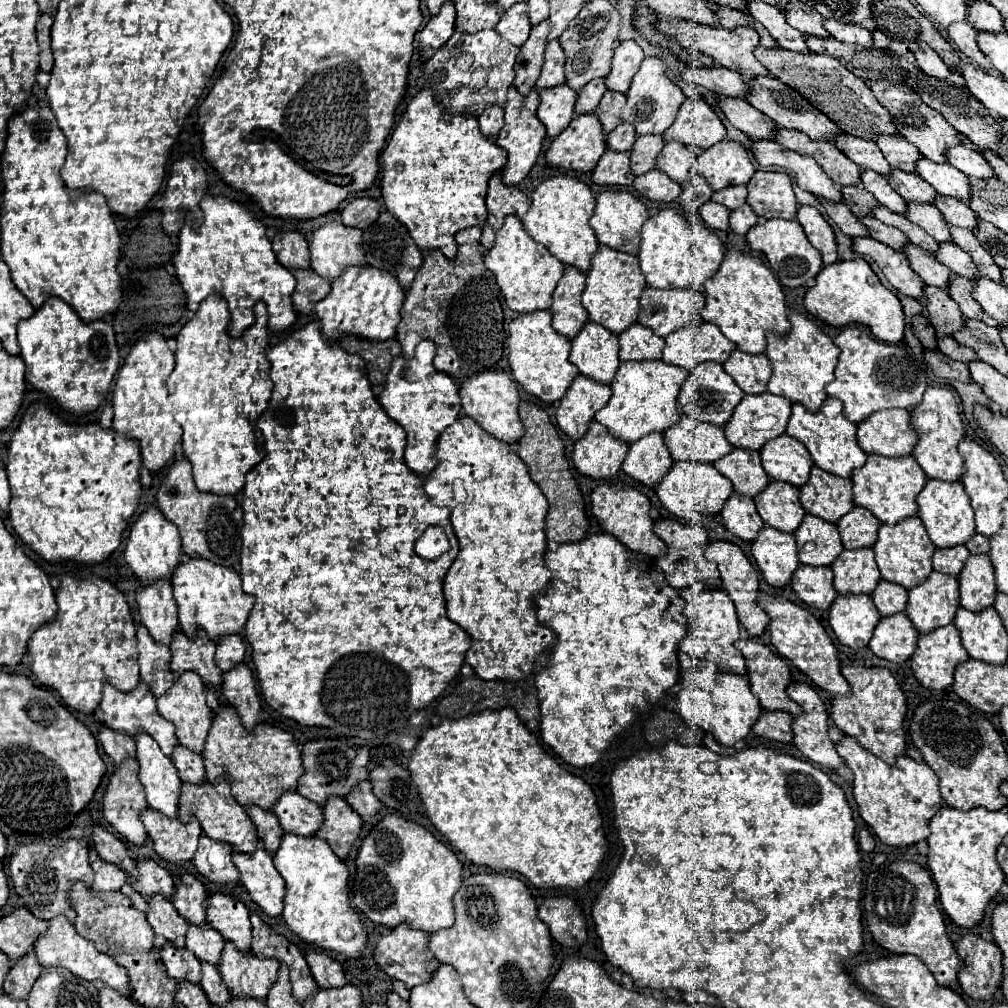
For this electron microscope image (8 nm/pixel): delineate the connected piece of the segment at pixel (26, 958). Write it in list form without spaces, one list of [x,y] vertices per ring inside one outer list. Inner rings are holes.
[[[34,952],[24,954],[10,968],[10,972],[8,972],[6,980],[4,980],[4,990],[10,992],[12,996],[26,998],[32,984],[34,984],[34,980],[40,976],[40,970],[42,970],[42,966],[38,964]]]

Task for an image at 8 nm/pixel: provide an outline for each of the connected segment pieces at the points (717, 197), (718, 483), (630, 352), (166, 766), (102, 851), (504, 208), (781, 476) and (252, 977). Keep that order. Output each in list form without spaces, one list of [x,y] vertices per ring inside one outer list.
[[[728,186],[712,194],[712,200],[718,204],[724,204],[730,210],[736,210],[746,202],[746,186]]]
[[[678,460],[658,482],[656,494],[672,517],[683,522],[696,523],[702,514],[716,514],[722,510],[724,500],[728,500],[728,496],[732,494],[732,484],[712,464]]]
[[[632,324],[620,336],[620,360],[656,360],[662,358],[664,338],[656,336],[644,324]]]
[[[138,732],[136,742],[136,760],[140,764],[138,778],[146,790],[146,800],[150,808],[176,818],[178,796],[180,796],[180,776],[172,760],[158,748],[158,742],[146,734]]]
[[[96,824],[92,838],[94,838],[94,848],[96,848],[96,852],[100,854],[102,860],[118,864],[128,874],[136,874],[134,860],[128,856],[126,844],[118,836],[114,836],[106,826]]]
[[[496,172],[490,182],[488,182],[488,196],[486,196],[486,206],[488,206],[488,220],[486,226],[490,228],[500,228],[494,224],[500,224],[506,214],[516,214],[518,206],[528,202],[528,196],[522,194],[518,186],[506,186],[502,182],[500,172]]]
[[[782,434],[768,440],[762,448],[762,466],[772,480],[784,480],[796,484],[798,488],[806,484],[812,468],[812,456],[802,442]]]
[[[226,940],[220,954],[218,970],[232,994],[266,998],[270,984],[276,980],[280,962],[276,958],[258,958],[252,952],[240,952],[234,942]]]

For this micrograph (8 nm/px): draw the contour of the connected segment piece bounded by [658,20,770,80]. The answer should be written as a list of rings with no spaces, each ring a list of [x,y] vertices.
[[[660,20],[658,26],[664,28],[664,34],[682,42],[682,46],[696,48],[696,50],[712,56],[720,66],[738,72],[740,76],[744,76],[744,80],[752,80],[756,76],[768,76],[770,74],[754,56],[754,48],[760,44],[760,36],[752,28],[726,30],[722,26],[702,26],[702,24],[692,22],[692,20]]]

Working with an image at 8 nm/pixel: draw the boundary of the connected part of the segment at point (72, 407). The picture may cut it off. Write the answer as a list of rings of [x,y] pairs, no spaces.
[[[48,296],[30,318],[18,322],[18,342],[20,356],[26,362],[26,380],[58,400],[64,410],[84,414],[96,410],[106,400],[120,356],[114,330],[102,318],[84,322],[70,304]]]

